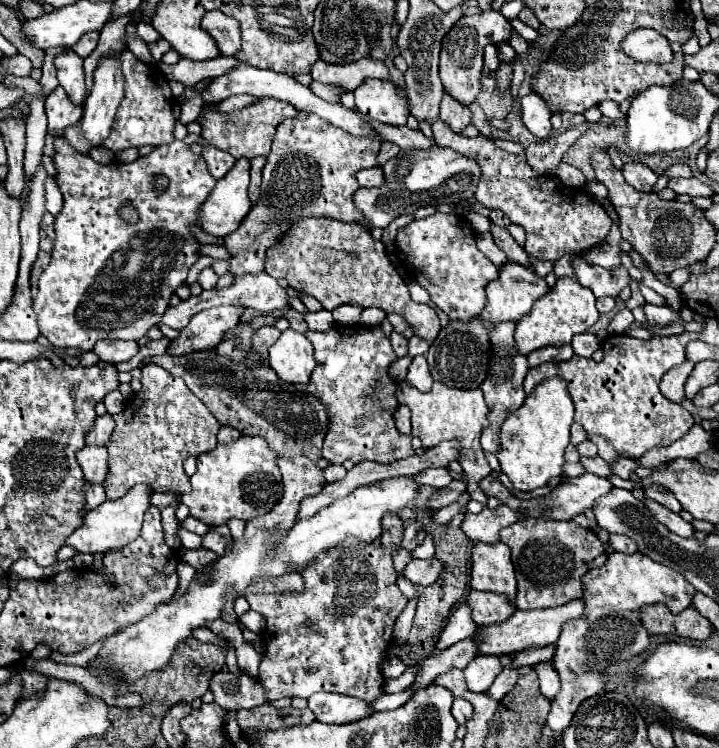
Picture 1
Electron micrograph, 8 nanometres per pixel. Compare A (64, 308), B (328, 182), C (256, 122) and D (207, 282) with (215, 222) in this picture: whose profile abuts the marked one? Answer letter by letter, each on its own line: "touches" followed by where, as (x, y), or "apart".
A: touches (204, 201)
B: touches (241, 221)
C: touches (244, 157)
D: apart

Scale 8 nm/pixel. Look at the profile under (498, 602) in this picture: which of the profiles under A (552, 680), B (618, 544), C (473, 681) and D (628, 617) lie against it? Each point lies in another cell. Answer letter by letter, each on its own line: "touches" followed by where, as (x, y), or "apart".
A: apart
B: apart
C: apart
D: apart

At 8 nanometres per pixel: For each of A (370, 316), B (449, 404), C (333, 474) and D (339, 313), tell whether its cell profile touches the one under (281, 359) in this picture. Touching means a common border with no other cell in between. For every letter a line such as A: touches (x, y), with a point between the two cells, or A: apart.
A: apart
B: apart
C: apart
D: apart

